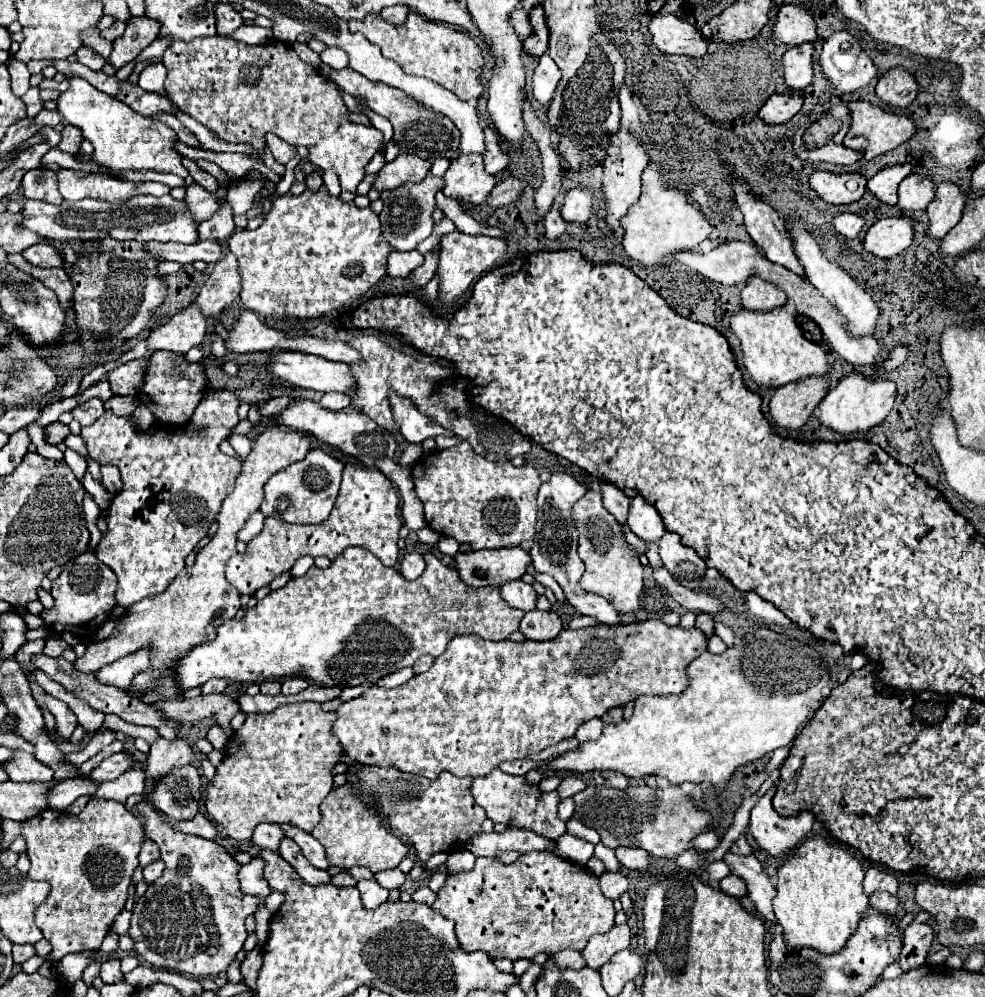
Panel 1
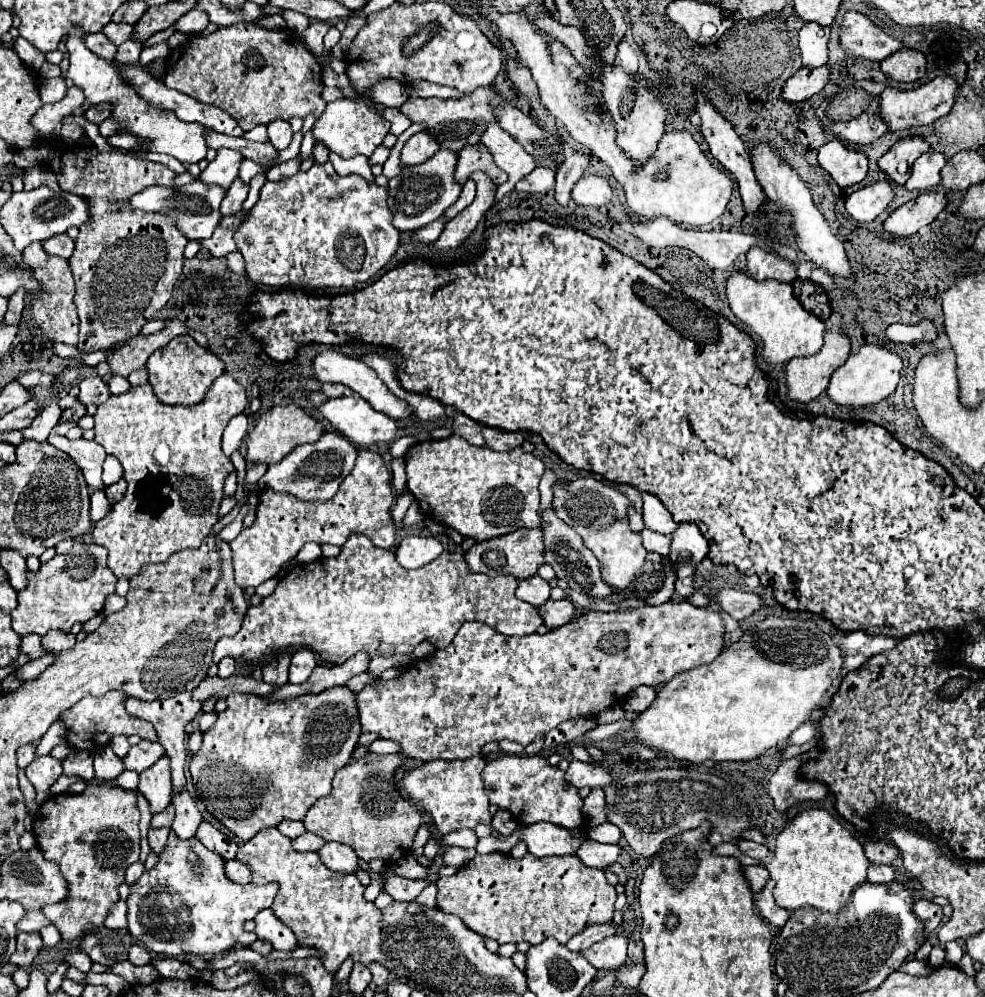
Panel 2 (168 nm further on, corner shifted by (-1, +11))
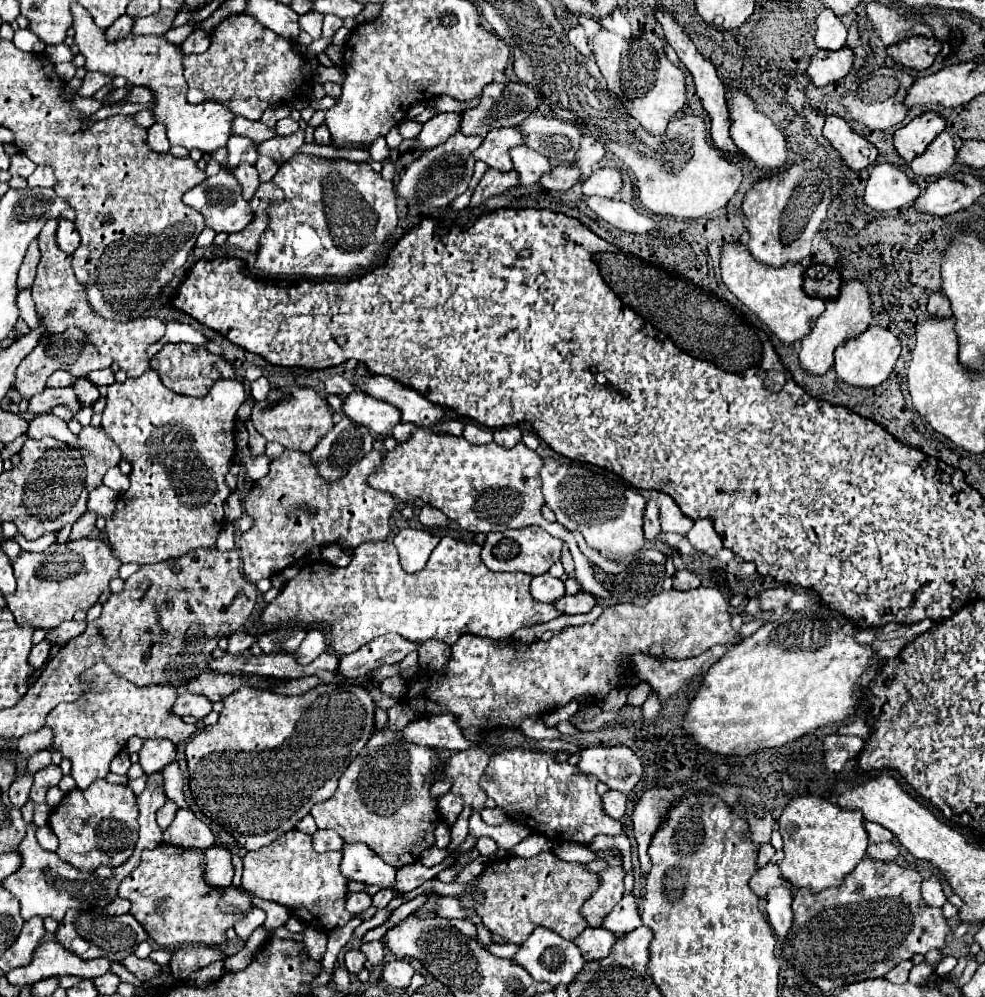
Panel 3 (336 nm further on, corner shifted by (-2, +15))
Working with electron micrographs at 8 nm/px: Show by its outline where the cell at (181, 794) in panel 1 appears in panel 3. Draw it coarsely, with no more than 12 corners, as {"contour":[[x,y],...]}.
{"contour":[[176,813],[164,843],[214,847],[214,833],[194,813]]}

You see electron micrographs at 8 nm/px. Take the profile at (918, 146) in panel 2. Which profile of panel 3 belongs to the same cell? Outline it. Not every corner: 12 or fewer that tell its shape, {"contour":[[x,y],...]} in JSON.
{"contour":[[928,111],[894,135],[894,147],[910,163],[938,133],[944,117]]}

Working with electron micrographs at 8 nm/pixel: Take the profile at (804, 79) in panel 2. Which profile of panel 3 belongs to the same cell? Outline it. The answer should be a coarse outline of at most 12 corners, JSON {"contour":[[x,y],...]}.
{"contour":[[820,49],[810,61],[814,85],[830,85],[854,65],[852,49]]}

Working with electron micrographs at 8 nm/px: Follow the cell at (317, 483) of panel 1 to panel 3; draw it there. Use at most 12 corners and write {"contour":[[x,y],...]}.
{"contour":[[342,417],[310,453],[326,481],[372,451],[364,425]]}

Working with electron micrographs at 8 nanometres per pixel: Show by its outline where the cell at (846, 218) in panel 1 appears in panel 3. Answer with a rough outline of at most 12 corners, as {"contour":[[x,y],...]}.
{"contour":[[878,163],[864,203],[878,211],[912,205],[920,187],[906,169]]}

